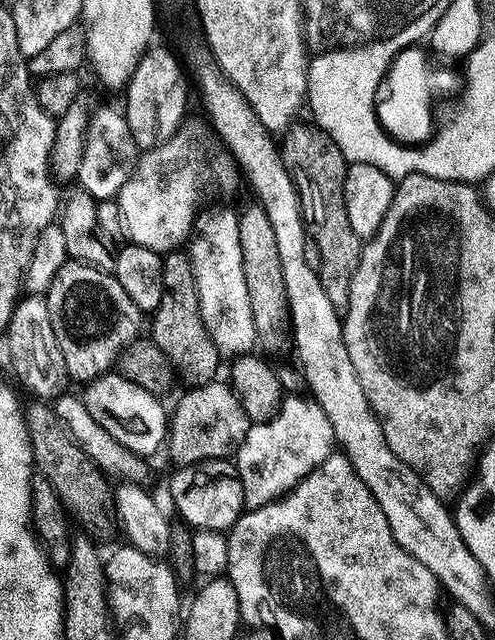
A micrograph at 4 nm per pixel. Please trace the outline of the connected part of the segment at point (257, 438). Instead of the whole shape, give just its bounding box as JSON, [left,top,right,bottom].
[234,399,334,507]

